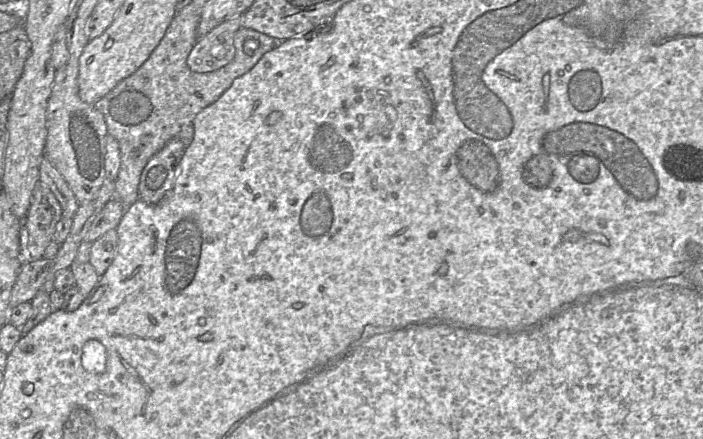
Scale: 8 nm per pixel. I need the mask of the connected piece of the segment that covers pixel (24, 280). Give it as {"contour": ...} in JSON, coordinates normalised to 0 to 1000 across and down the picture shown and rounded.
{"contour":[[[58,588],[31,599],[14,670],[13,699],[16,704],[28,690],[46,686],[67,631],[73,597],[74,592]]]}

